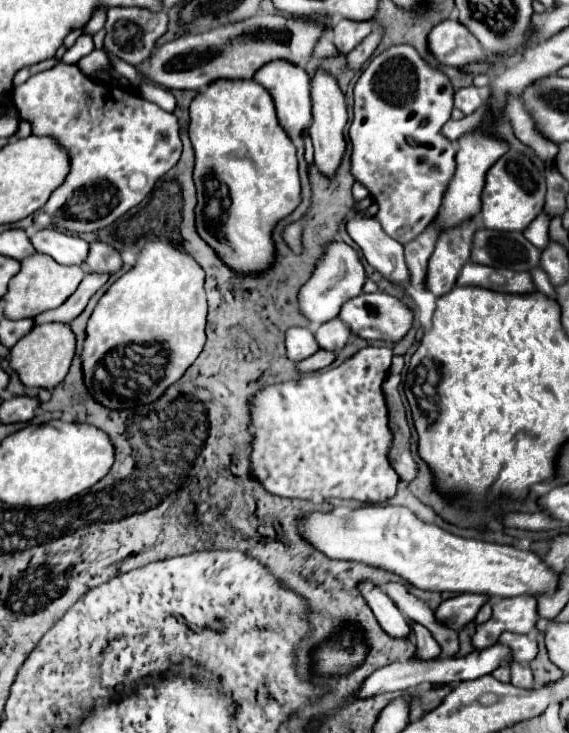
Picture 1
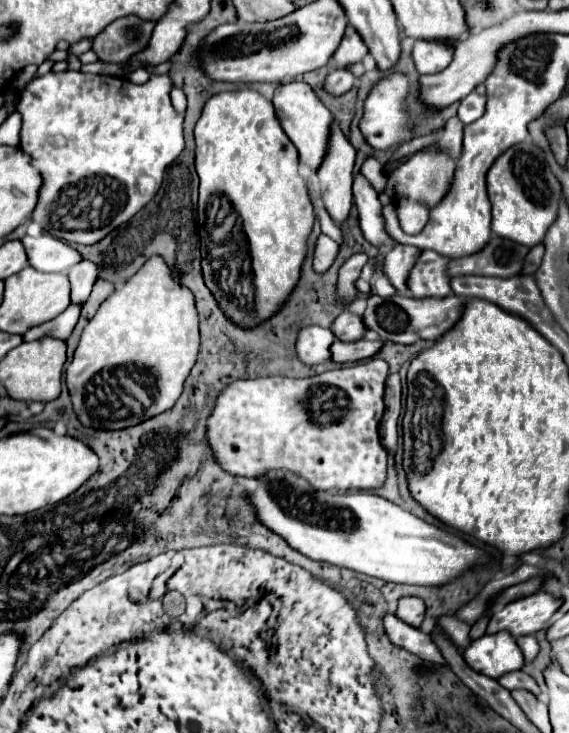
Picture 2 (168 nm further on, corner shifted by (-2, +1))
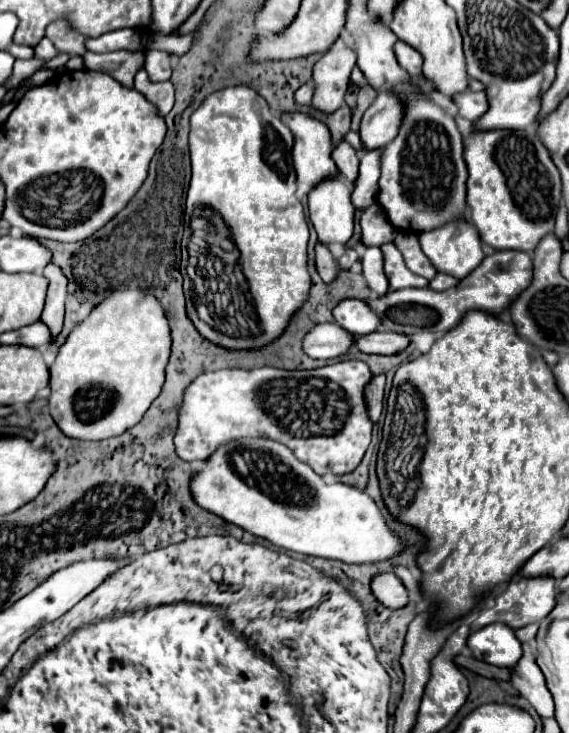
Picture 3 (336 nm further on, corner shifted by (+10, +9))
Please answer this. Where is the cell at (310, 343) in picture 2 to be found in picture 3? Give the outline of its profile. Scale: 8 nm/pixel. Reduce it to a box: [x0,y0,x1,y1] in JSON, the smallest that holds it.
[304,323,354,359]

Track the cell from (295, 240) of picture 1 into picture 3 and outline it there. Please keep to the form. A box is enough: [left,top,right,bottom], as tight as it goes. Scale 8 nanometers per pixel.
[316,243,340,283]

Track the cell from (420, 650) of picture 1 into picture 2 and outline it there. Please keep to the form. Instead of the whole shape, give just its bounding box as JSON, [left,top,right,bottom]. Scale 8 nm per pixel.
[396,597,424,629]

